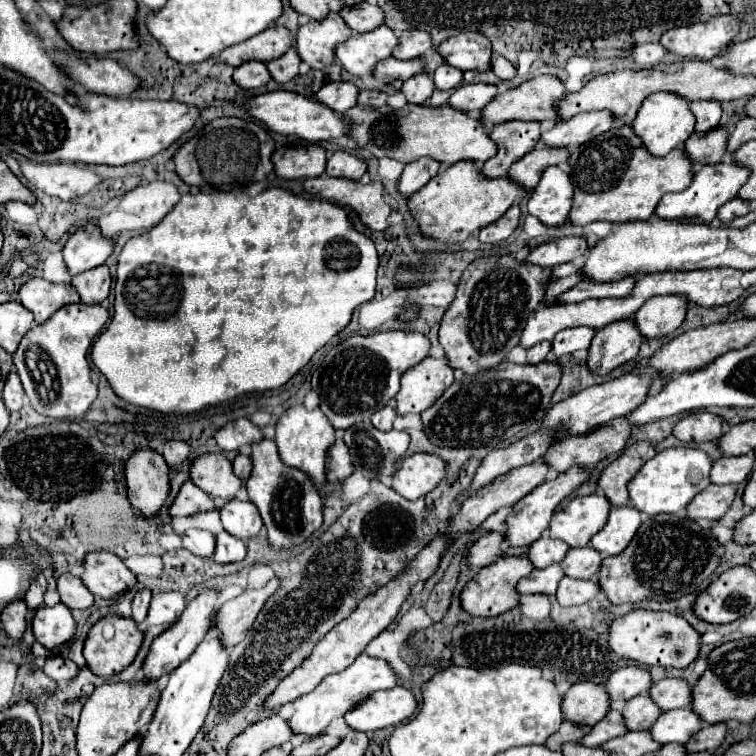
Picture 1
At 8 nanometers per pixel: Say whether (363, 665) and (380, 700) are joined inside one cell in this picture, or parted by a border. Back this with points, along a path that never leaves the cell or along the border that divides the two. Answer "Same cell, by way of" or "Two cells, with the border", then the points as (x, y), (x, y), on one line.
Two cells, with the border (344, 717), (353, 707), (359, 706), (359, 703), (365, 701), (375, 691), (392, 689), (400, 682)

